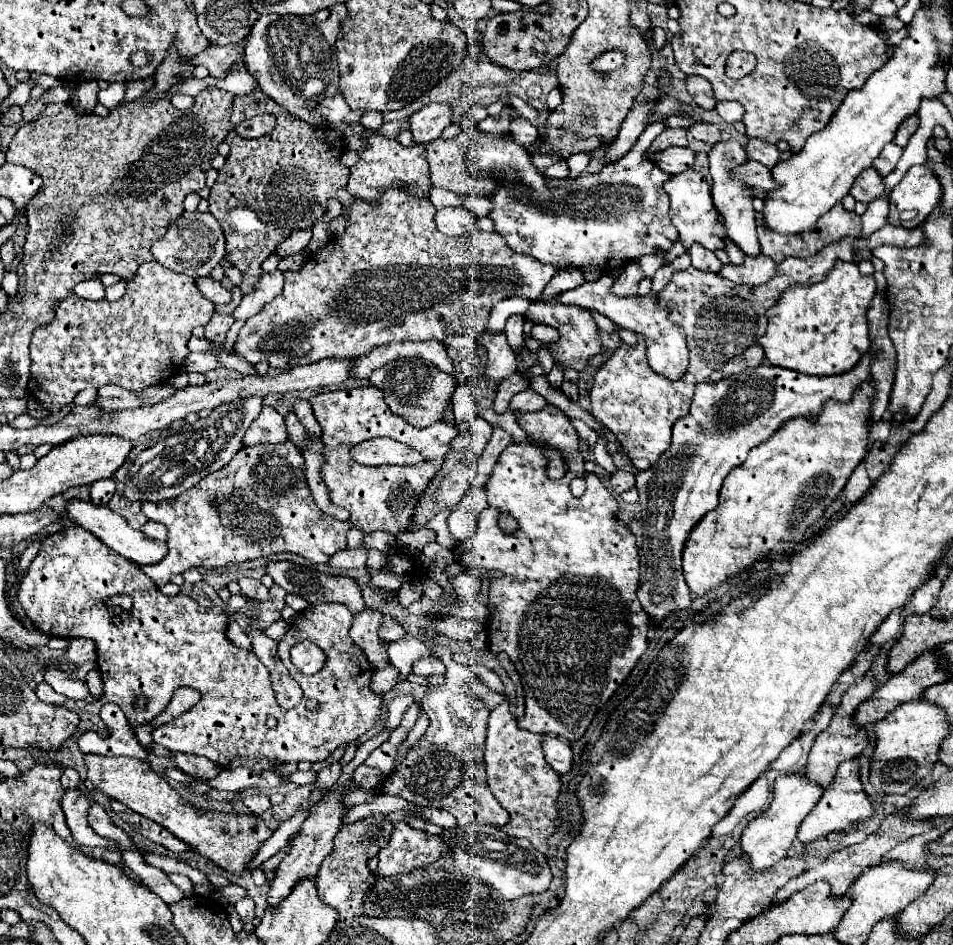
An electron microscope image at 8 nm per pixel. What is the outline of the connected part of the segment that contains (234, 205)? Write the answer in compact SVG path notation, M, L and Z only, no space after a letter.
M256 89L252 95L236 97L234 99L234 111L232 111L232 125L236 127L244 119L250 119L254 115L270 113L276 117L276 127L272 133L262 135L258 139L244 139L234 129L228 133L226 143L230 145L230 157L226 159L224 169L220 169L218 181L212 185L210 195L210 213L218 219L222 225L224 237L226 237L226 259L238 267L246 275L260 277L262 275L262 263L270 253L276 249L278 243L282 243L292 231L308 229L316 225L322 215L328 209L328 201L338 197L338 189L348 183L350 169L340 165L340 157L346 151L342 135L338 131L312 127L296 117L292 117L284 107L276 105L272 99L268 99L260 89Z

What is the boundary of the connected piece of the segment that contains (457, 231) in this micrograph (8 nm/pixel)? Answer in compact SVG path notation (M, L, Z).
M440 209L436 213L436 227L448 237L460 237L468 233L478 233L478 223L476 215L470 213L468 209Z

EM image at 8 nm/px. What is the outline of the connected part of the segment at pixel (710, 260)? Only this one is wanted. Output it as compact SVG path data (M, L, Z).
M692 247L690 249L690 257L692 257L692 267L700 269L700 271L710 271L710 273L718 273L720 269L720 259L712 253L712 251L706 251L704 247Z

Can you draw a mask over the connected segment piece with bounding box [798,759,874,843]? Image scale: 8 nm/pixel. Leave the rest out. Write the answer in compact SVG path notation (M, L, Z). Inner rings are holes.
M856 759L844 761L838 767L838 773L836 773L832 785L824 791L824 795L820 797L820 801L816 803L812 813L802 821L800 831L798 831L798 839L802 843L808 843L808 841L824 837L824 835L828 835L832 831L846 831L854 823L860 823L860 821L868 819L872 813L874 813L874 805L870 803L862 783L860 783L860 763Z

